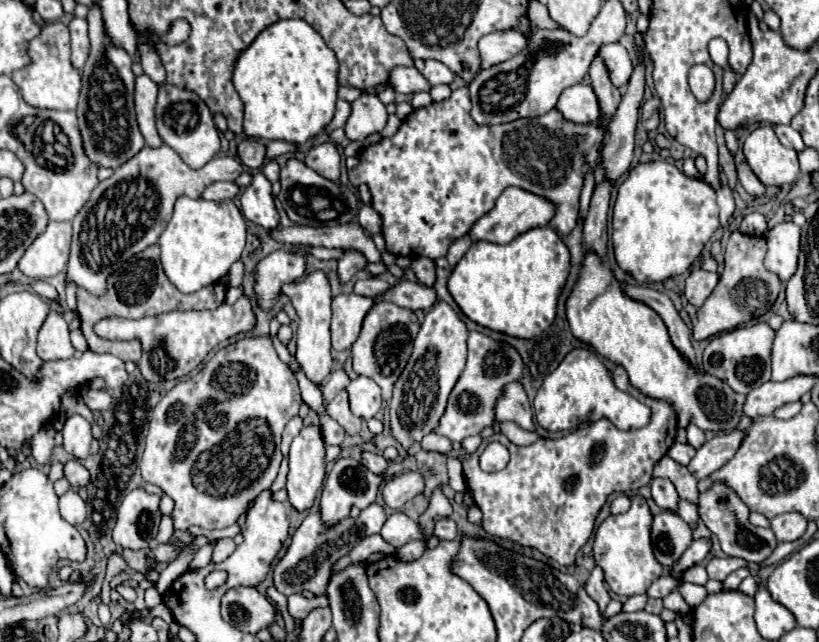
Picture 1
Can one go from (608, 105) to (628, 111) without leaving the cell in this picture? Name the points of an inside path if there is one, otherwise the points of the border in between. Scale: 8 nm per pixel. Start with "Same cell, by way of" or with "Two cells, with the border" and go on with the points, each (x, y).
Two cells, with the border (596, 167), (601, 165), (603, 150), (609, 137), (609, 122), (612, 122), (623, 96)

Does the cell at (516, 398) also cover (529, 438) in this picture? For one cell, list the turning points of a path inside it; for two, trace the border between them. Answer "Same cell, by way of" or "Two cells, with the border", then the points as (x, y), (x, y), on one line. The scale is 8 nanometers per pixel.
Two cells, with the border (497, 424), (502, 421), (514, 421), (514, 423), (517, 423), (522, 429), (525, 429), (526, 431), (538, 432)

